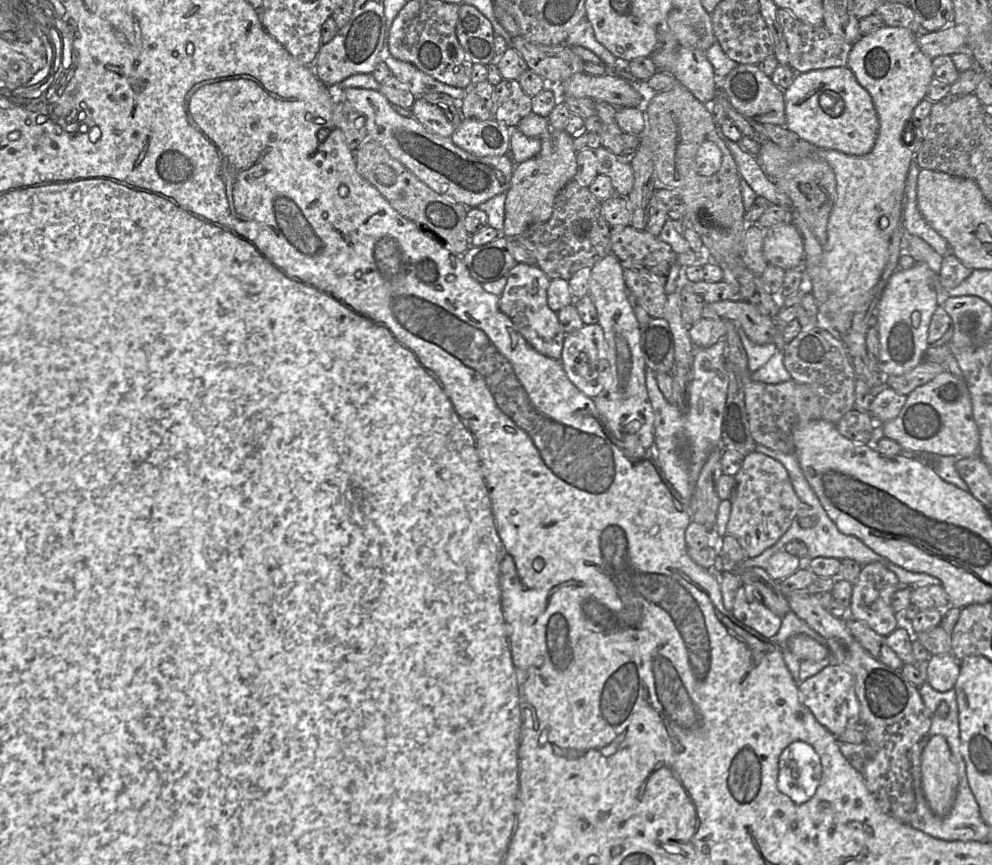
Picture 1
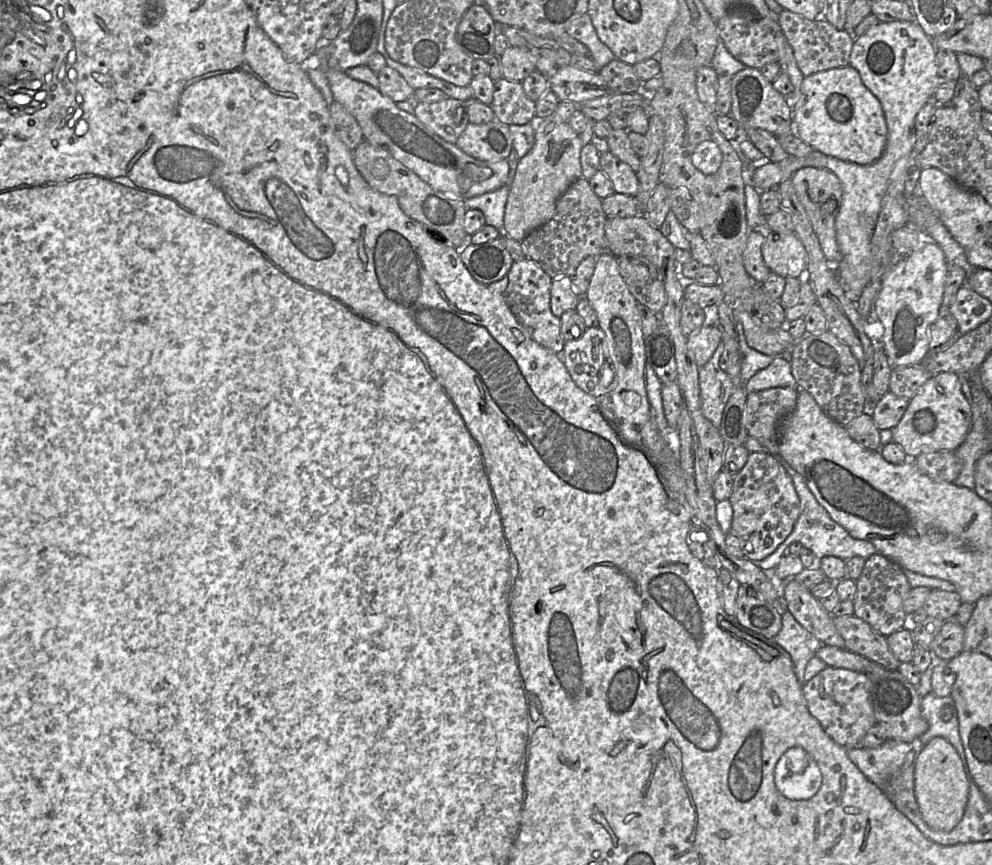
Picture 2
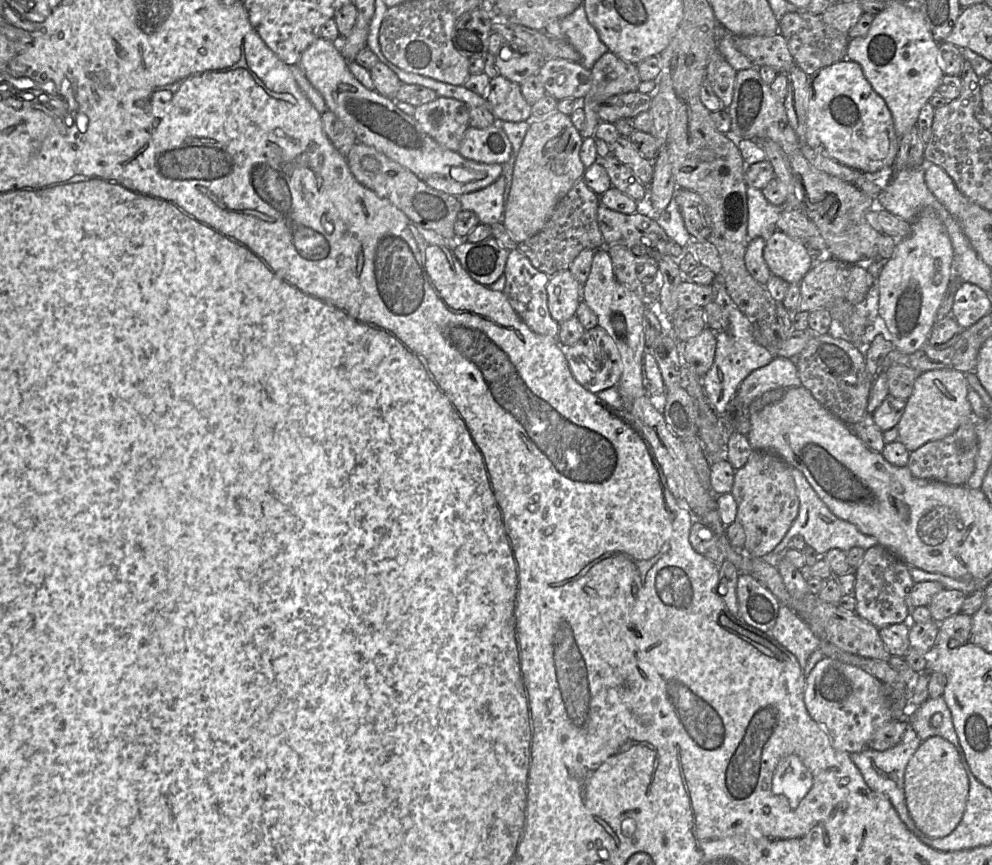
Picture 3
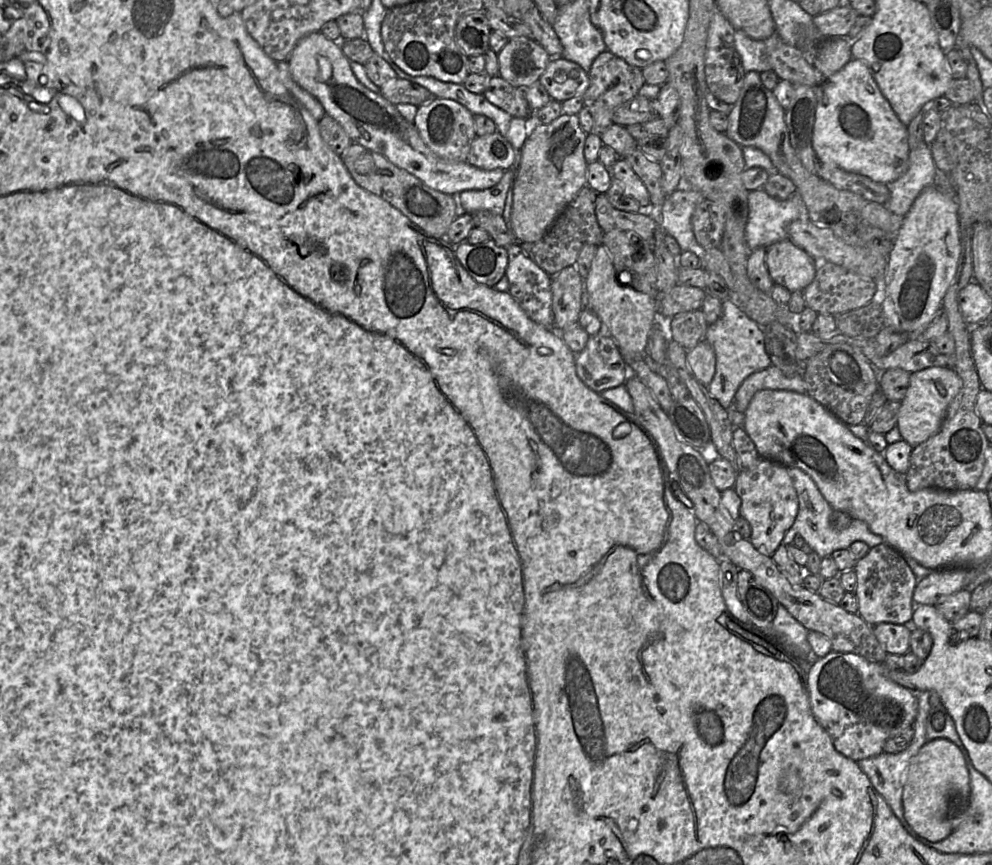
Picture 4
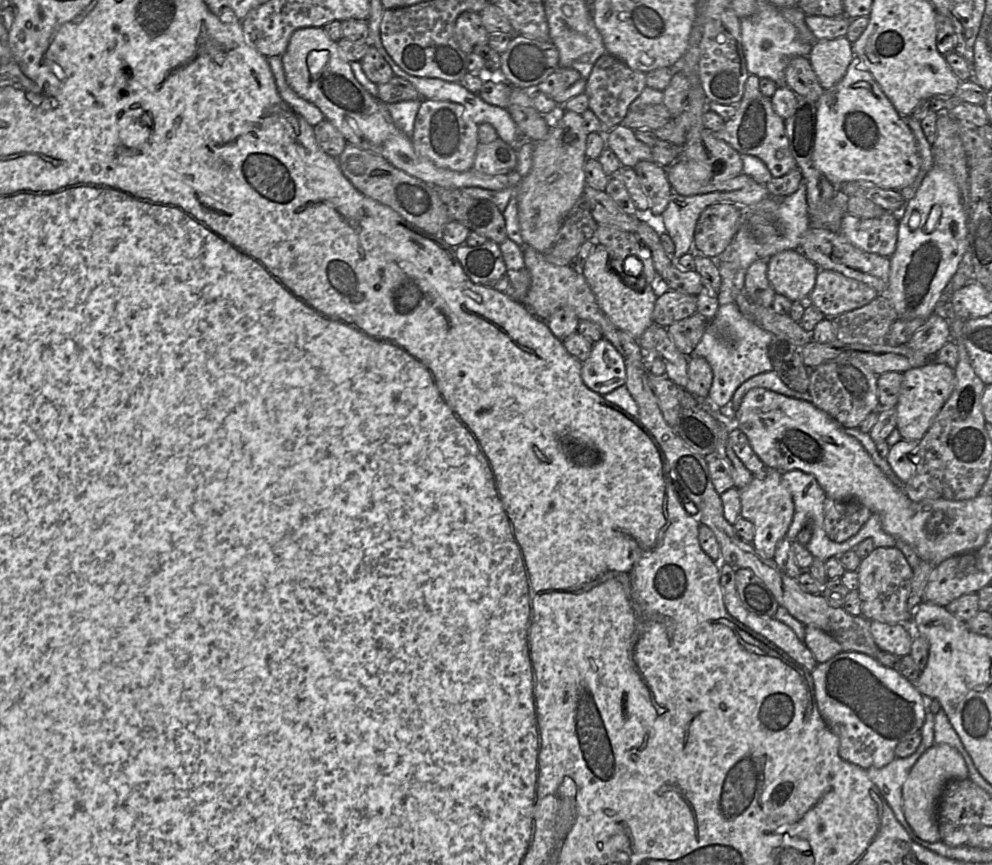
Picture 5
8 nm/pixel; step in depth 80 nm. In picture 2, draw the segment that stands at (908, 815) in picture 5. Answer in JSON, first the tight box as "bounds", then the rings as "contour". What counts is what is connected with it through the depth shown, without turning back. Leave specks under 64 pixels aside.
{"bounds":[914,737,969,832],"contour":[[[935,737],[918,753],[914,763],[914,793],[922,817],[931,829],[948,832],[962,820],[969,797],[969,783],[959,754],[946,739]]]}

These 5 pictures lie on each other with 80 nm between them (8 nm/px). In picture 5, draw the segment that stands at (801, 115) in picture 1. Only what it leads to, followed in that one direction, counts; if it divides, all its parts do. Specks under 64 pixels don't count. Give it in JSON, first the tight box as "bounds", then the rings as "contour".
{"bounds":[814,56,921,191],"contour":[[[857,56],[842,80],[825,89],[817,101],[814,160],[835,186],[867,181],[883,189],[900,191],[911,185],[919,173],[921,159],[914,133]]]}

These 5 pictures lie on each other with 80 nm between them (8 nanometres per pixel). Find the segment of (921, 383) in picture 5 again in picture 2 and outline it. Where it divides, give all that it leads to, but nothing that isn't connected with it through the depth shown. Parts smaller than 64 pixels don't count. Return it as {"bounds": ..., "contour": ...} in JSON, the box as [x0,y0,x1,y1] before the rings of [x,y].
{"bounds":[892,372,972,458],"contour":[[[940,372],[932,375],[909,400],[901,420],[892,428],[892,439],[909,458],[933,451],[956,451],[971,425],[972,404],[962,392],[958,374]]]}

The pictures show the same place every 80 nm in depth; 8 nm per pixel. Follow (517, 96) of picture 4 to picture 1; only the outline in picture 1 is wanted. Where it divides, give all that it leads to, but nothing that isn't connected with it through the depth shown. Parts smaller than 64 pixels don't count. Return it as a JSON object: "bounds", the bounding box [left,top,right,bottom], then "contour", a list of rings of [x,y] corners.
{"bounds":[493,79,532,127],"contour":[[[502,79],[494,86],[497,110],[493,118],[507,127],[518,123],[532,113],[532,98],[522,89],[518,80]]]}

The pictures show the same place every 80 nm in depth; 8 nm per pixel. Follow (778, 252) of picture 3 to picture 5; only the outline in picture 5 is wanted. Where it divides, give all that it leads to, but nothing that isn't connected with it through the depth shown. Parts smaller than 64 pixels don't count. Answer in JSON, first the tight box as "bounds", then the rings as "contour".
{"bounds":[767,250,819,302],"contour":[[[785,250],[767,260],[767,276],[777,294],[792,302],[807,302],[819,268],[800,250]]]}

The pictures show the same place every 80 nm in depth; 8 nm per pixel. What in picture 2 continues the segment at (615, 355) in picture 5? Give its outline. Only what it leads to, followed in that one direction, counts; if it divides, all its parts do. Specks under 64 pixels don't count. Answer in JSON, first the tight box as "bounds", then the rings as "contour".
{"bounds":[561,327,617,398],"contour":[[[600,327],[587,328],[582,337],[565,341],[561,353],[563,363],[574,383],[587,394],[598,398],[611,393],[617,385],[617,373],[604,331]]]}

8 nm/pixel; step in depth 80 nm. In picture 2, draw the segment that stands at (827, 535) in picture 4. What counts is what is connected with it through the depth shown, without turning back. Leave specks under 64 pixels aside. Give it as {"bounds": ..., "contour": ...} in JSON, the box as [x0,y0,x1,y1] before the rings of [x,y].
{"bounds":[755,456,878,572],"contour":[[[781,456],[774,457],[783,465],[788,475],[791,477],[795,490],[800,501],[800,514],[794,524],[793,530],[787,538],[777,547],[777,549],[768,557],[755,562],[765,572],[772,572],[779,563],[781,557],[787,553],[789,545],[795,541],[802,544],[803,547],[811,550],[817,558],[824,556],[835,556],[846,561],[849,558],[860,556],[867,559],[872,554],[878,552],[877,549],[866,540],[859,540],[852,537],[842,526],[831,519],[827,511],[820,505],[813,493],[808,488],[803,477],[792,468]]]}

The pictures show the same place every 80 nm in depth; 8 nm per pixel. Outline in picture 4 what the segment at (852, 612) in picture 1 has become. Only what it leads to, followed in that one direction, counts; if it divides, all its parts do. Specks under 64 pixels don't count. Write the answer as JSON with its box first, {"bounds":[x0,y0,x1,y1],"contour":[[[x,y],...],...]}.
{"bounds":[853,543,918,626],"contour":[[[886,543],[876,545],[857,560],[853,570],[857,577],[857,614],[867,623],[875,626],[879,623],[904,624],[912,620],[916,606],[913,593],[918,579],[900,552]]]}

